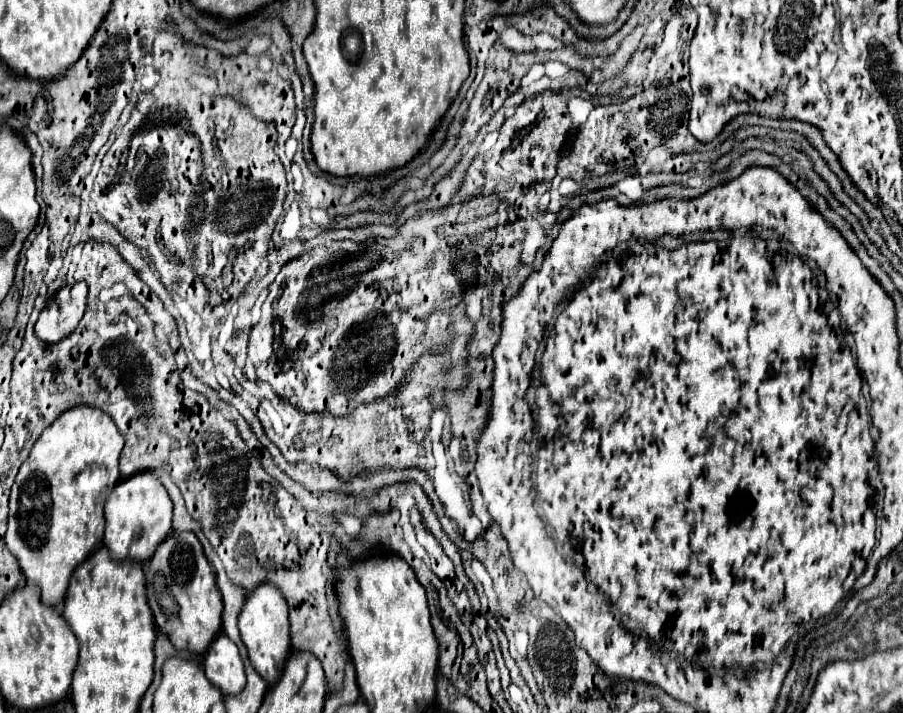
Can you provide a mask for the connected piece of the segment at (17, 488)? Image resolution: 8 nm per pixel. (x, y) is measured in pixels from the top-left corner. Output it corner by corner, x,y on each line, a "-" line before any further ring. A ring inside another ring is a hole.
79,405
65,411
51,427
47,427
41,439
33,445
29,457
21,465
17,479
9,495
9,527
5,543
9,551
17,557
21,571
29,583
35,583
41,589
43,603
55,607
63,601
69,579
79,563
87,559
93,547
103,539
105,515
103,515
103,495
113,489
119,481
119,455
123,449
123,435
119,433
113,419
93,407
-
31,479
39,479
35,487
39,491
31,493

